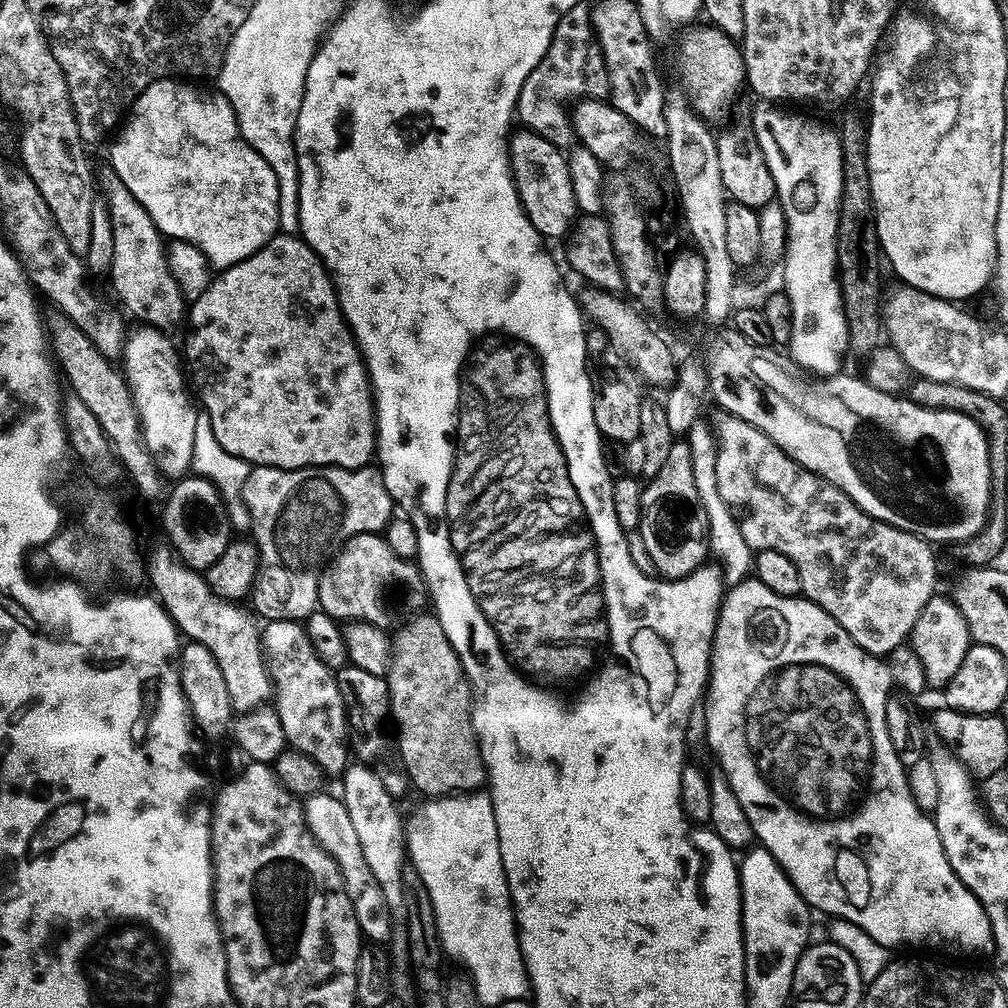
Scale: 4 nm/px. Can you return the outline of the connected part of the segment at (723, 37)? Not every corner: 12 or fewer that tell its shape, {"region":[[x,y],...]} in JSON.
{"region":[[703,26],[686,40],[682,87],[705,118],[745,83],[733,37]]}

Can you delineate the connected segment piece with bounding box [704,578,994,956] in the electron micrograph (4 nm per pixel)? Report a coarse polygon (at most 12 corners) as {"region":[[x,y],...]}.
{"region":[[723,597],[706,744],[809,909],[993,951],[813,600]]}

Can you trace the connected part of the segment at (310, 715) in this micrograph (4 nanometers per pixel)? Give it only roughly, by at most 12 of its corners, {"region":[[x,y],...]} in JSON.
{"region":[[269,620],[262,647],[291,751],[339,777],[348,707],[303,623]]}

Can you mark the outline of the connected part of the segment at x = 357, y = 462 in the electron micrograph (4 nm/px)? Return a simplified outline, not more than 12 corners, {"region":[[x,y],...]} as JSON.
{"region":[[277,234],[191,301],[182,360],[223,450],[376,456],[333,277]]}

